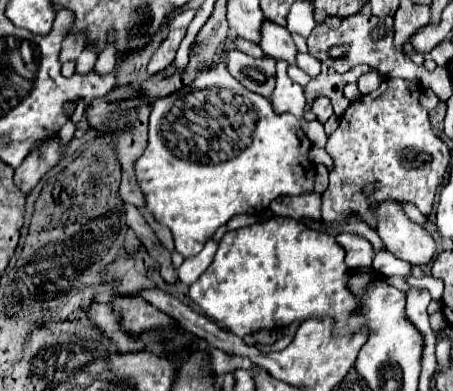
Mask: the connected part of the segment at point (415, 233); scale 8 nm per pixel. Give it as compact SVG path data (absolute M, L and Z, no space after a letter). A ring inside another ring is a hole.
M384 201L374 207L378 217L378 235L386 249L410 265L428 265L436 255L436 241L432 235L412 223L396 201Z

